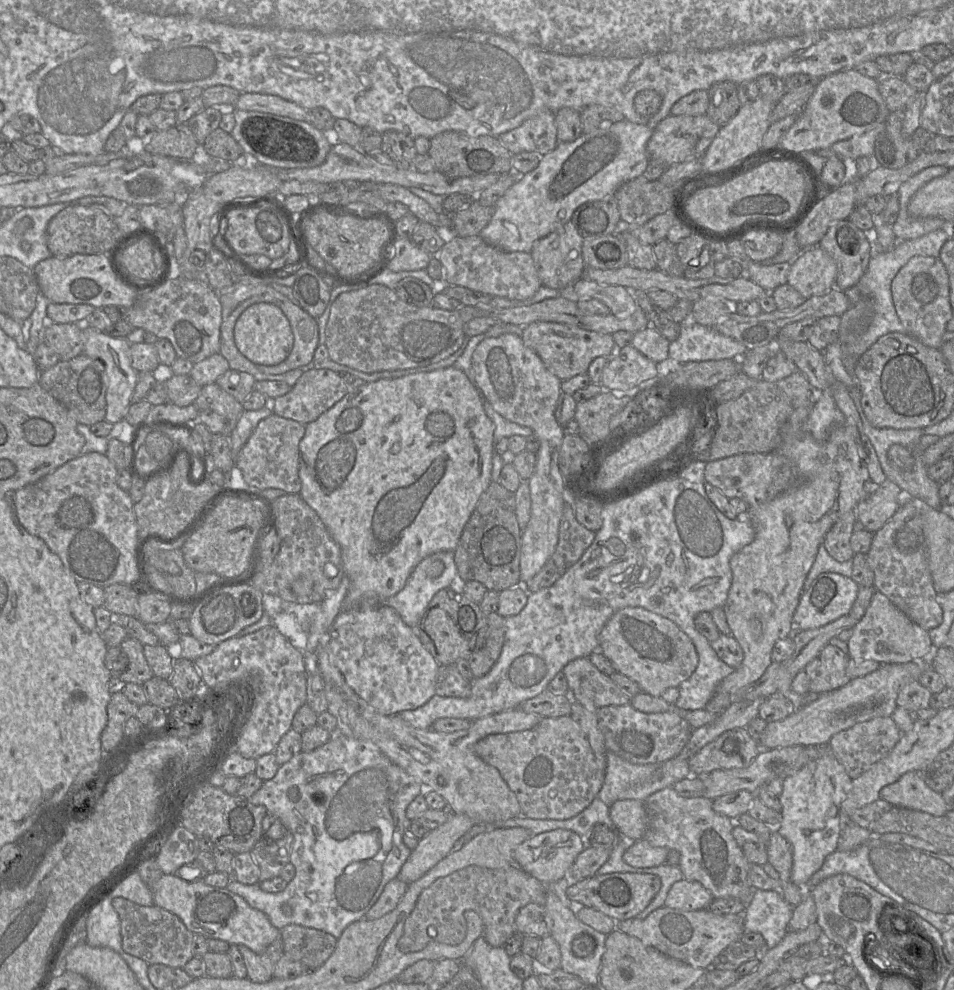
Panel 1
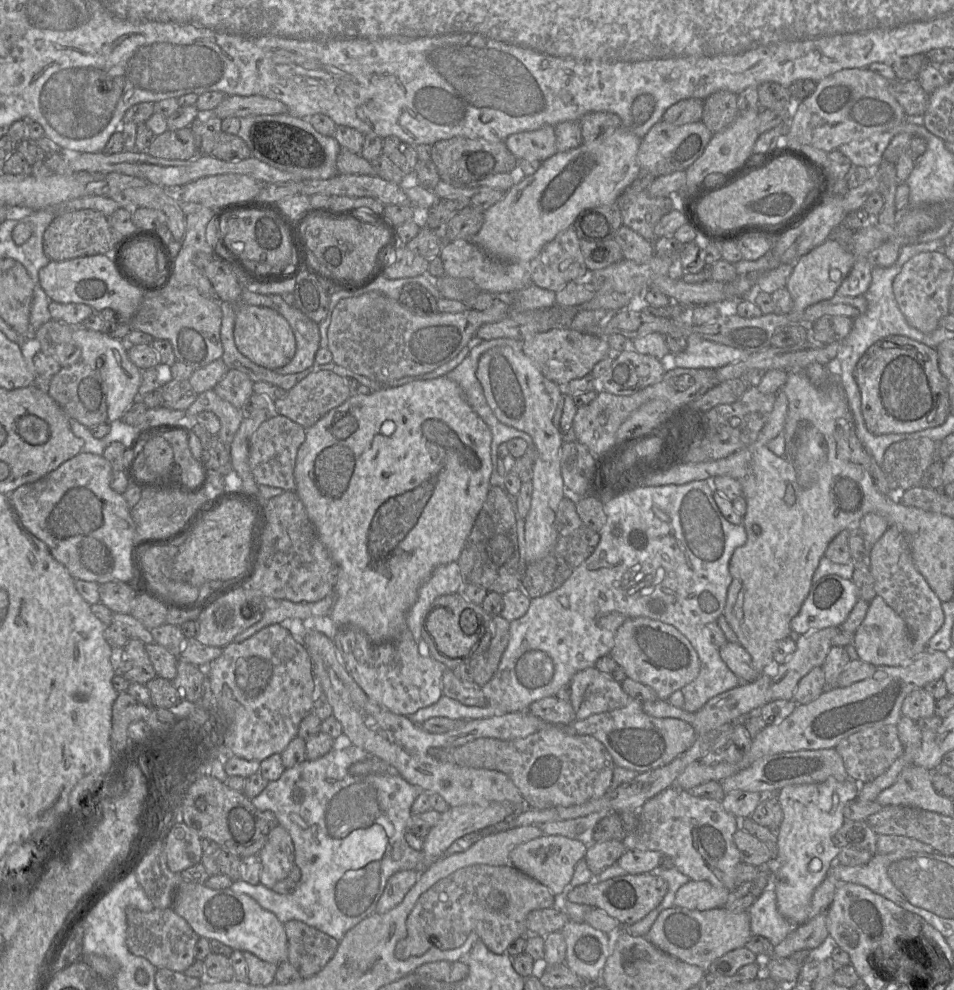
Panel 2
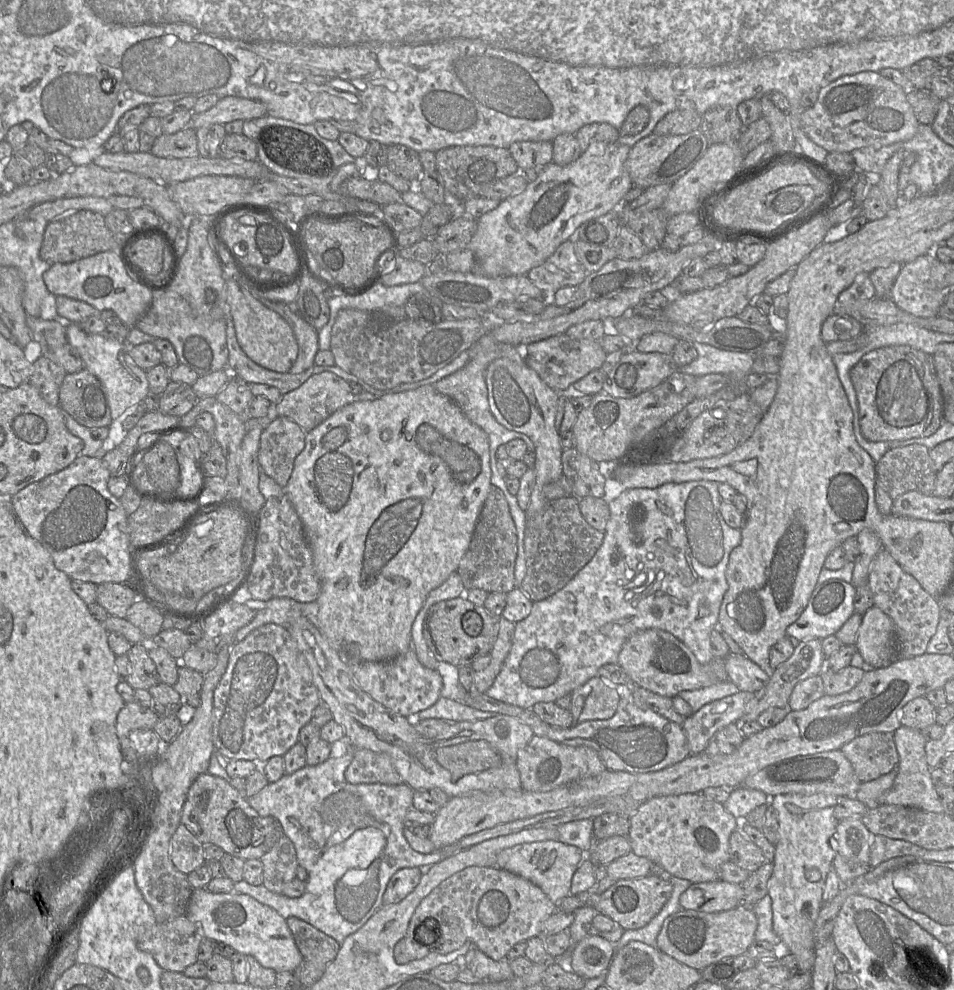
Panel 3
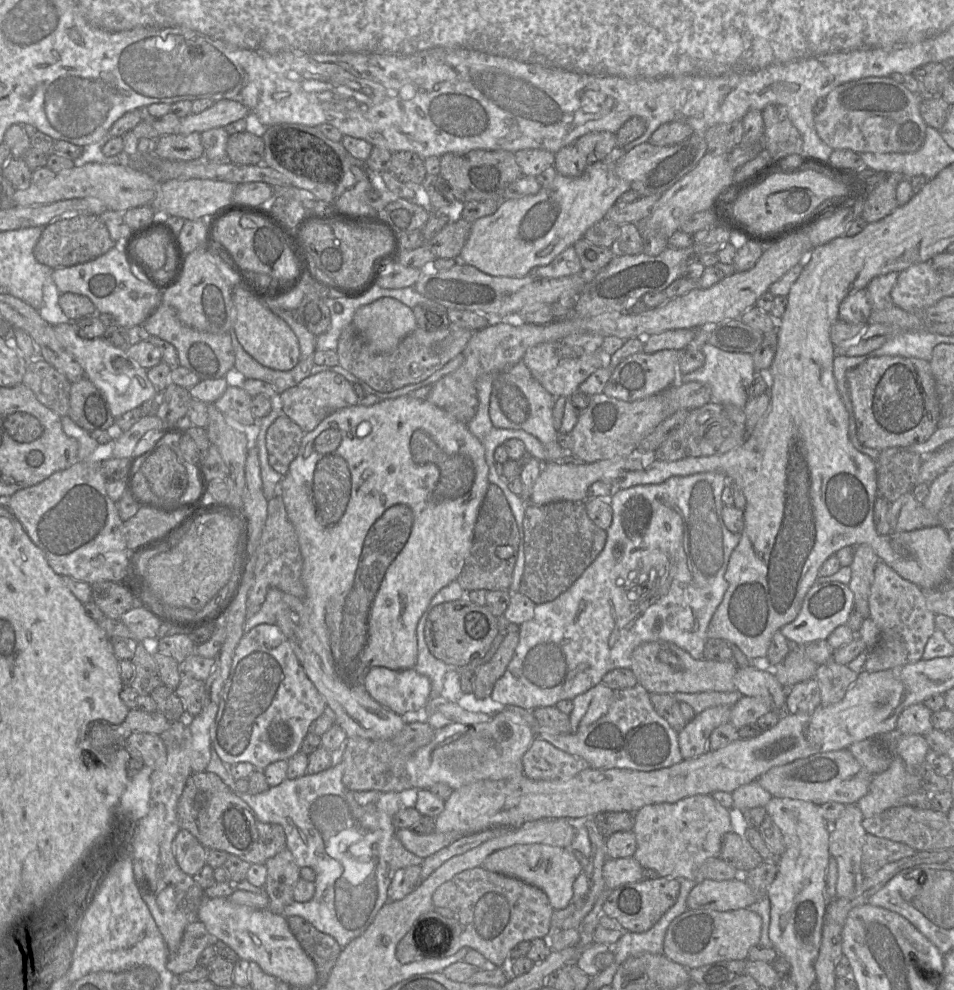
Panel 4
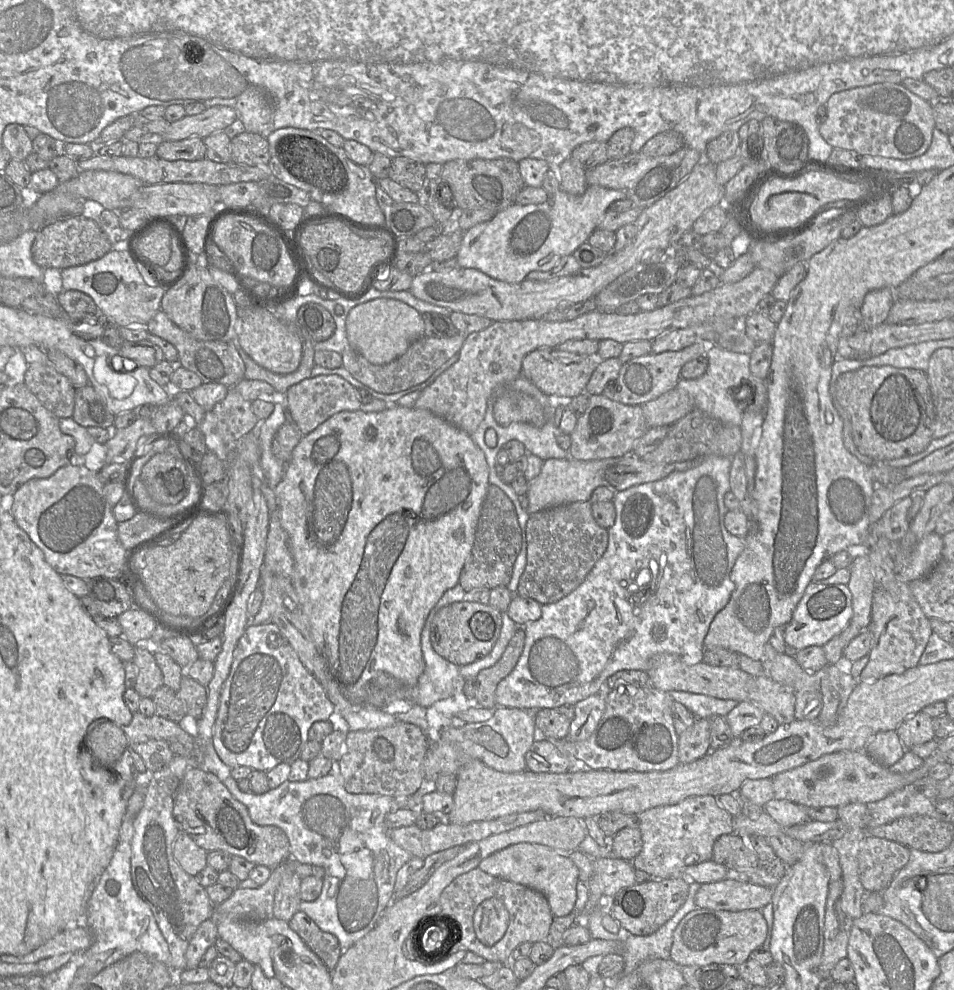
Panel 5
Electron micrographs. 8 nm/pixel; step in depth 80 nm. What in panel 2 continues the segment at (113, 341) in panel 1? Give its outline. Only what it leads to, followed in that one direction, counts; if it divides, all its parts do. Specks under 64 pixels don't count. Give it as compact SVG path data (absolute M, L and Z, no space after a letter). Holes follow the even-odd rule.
M83 326L73 327L73 339L81 350L81 361L92 369L97 369L106 385L108 421L121 420L125 411L137 399L141 384L141 370L130 360L128 348L135 344L128 340L117 340L104 332L94 331Z

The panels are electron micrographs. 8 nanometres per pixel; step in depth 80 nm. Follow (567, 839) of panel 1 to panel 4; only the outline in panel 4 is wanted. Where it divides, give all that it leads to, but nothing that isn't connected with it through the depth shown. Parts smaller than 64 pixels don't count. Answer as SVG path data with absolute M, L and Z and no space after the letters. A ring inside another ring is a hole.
M540 843L515 844L489 855L481 867L486 870L515 877L543 890L554 910L567 907L573 898L573 884L583 872L580 861L569 847Z

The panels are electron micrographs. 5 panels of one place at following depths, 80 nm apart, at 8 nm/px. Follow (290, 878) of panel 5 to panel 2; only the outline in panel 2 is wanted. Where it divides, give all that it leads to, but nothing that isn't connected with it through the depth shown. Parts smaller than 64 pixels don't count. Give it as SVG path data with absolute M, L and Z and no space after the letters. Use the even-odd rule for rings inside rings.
M278 824L273 828L264 847L257 854L262 868L260 883L269 889L286 879L295 865L294 844L289 832Z

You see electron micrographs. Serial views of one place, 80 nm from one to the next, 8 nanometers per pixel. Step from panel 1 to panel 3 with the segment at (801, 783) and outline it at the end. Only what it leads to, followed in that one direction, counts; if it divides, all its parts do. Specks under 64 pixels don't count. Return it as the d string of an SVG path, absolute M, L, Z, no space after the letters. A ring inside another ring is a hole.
M826 793L810 796L780 794L770 797L767 804L776 810L779 823L773 873L768 881L773 930L783 946L796 957L801 972L811 972L815 960L817 945L813 928L822 908L826 877L833 868L836 855L830 845L830 838L838 824L833 812L838 799L838 796Z

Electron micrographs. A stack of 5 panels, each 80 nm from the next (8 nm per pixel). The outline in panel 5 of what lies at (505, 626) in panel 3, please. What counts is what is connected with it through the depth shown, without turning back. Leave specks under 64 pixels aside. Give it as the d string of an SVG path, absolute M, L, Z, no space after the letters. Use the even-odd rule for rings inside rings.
M518 627L515 634L510 639L505 651L503 652L501 658L492 666L482 669L475 677L475 689L476 689L476 699L480 707L495 709L500 707L496 705L495 701L495 691L498 683L505 678L515 667L517 661L519 660L525 643L525 631L523 627Z

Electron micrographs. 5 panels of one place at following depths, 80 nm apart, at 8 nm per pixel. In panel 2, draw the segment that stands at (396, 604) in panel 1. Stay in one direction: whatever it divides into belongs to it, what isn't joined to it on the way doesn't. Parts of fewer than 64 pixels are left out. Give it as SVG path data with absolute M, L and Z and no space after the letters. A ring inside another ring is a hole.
M457 561L438 566L423 584L418 598L407 615L407 628L417 642L421 639L423 616L434 600L447 594L461 592L464 581Z

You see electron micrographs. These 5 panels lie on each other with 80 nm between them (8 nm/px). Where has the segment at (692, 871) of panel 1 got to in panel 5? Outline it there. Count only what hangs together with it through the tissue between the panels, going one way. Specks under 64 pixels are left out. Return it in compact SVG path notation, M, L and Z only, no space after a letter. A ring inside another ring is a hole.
M711 795L691 796L678 803L647 809L638 815L643 847L632 860L633 867L650 874L654 879L682 878L685 868L712 859L713 845L724 834L732 834L733 816Z

